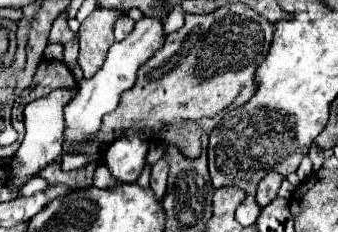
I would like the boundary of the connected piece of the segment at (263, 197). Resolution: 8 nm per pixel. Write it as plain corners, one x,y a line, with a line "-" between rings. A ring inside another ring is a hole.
269,172
269,174
259,182
259,188
257,188
257,202
259,202
261,208
267,206
271,200
275,200
281,182
283,182
283,176
277,174
277,172

